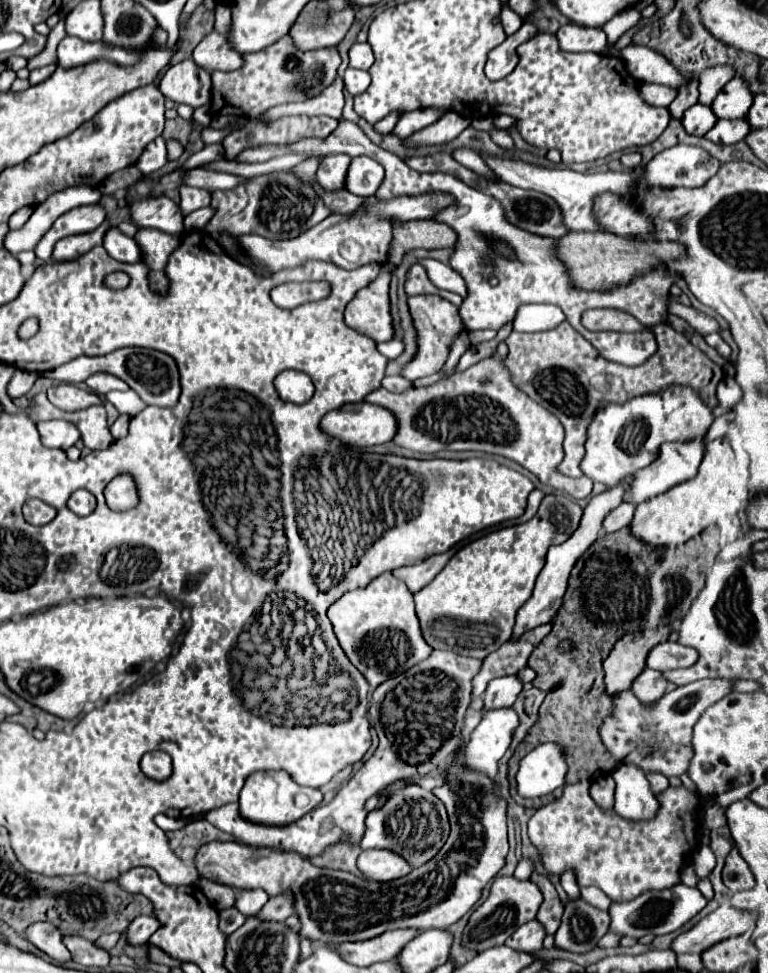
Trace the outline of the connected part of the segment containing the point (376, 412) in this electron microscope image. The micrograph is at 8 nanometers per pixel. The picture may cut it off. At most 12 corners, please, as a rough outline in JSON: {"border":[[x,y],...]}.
{"border":[[351,403],[329,411],[321,431],[345,447],[391,441],[395,415]]}

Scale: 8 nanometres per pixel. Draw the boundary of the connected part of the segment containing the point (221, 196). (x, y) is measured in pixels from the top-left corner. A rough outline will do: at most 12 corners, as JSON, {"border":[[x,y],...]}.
{"border":[[287,171],[211,193],[205,231],[293,239],[331,215]]}

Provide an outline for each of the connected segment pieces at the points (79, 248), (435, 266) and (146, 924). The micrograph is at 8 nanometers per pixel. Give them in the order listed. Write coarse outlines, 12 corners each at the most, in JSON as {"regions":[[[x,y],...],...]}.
{"regions":[[[109,223],[97,231],[65,237],[55,245],[53,261],[69,261],[101,245]],[[419,259],[439,289],[467,295],[463,277],[445,263]],[[155,915],[135,917],[127,927],[129,943],[141,945],[159,929]]]}

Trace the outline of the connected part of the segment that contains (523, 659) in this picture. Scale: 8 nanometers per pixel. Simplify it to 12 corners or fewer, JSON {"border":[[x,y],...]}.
{"border":[[551,623],[509,639],[483,659],[473,679],[473,703],[491,679],[515,675],[551,631]]}

